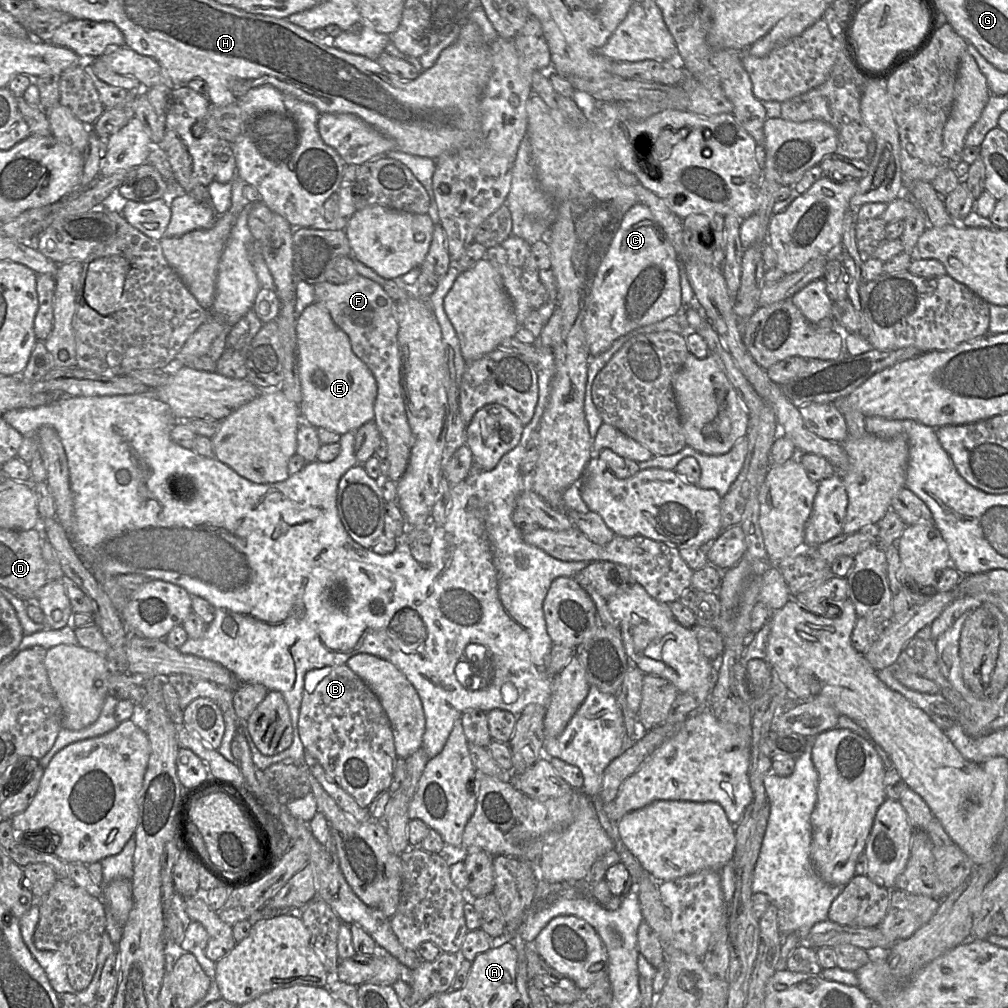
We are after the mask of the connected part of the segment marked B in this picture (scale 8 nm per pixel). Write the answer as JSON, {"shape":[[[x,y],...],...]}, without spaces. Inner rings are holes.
{"shape":[[[347,664],[307,672],[300,708],[299,734],[305,749],[318,759],[327,774],[352,795],[361,807],[368,808],[380,793],[391,786],[398,755],[390,720],[378,696]]]}

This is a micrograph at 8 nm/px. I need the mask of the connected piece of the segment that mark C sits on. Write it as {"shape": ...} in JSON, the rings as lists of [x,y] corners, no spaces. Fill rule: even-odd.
{"shape":[[[637,203],[624,214],[588,286],[582,326],[589,354],[597,356],[618,338],[683,309],[677,254],[650,209]]]}

